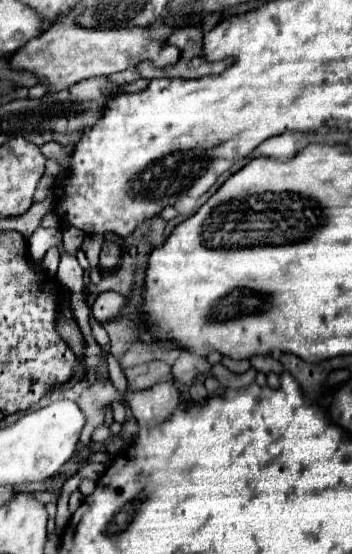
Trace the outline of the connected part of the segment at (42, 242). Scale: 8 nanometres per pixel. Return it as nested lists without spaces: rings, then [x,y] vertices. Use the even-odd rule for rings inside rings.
[[[37,228],[29,238],[27,238],[27,254],[31,256],[31,260],[41,262],[41,258],[45,256],[45,252],[51,246],[59,246],[61,244],[61,230],[59,228]]]

